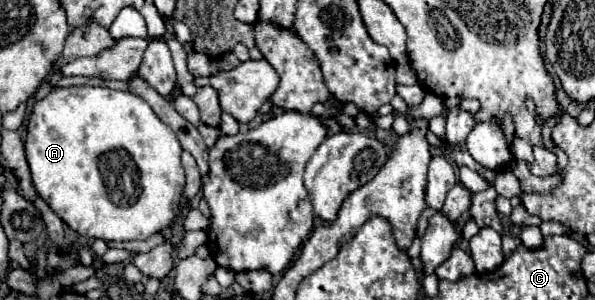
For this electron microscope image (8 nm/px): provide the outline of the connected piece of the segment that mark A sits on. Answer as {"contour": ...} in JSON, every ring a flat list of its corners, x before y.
{"contour":[[66,87,66,89,52,89,42,101,38,101,32,109,30,121,28,121,28,133,26,133,26,159,30,165,30,175,32,175,32,183,38,191,38,195,50,205,50,209,66,223,70,225,74,231,78,231,80,235,86,237,94,237,94,239,104,239,104,241,132,241,132,239,148,239,150,235,170,227,170,223,176,217,178,205,180,205,180,197,184,191,184,169,180,163,180,155,182,155,182,147,180,141,176,139,174,131,162,123,156,113,152,111,152,107,138,95,130,93,130,91,114,91,108,87]]}

